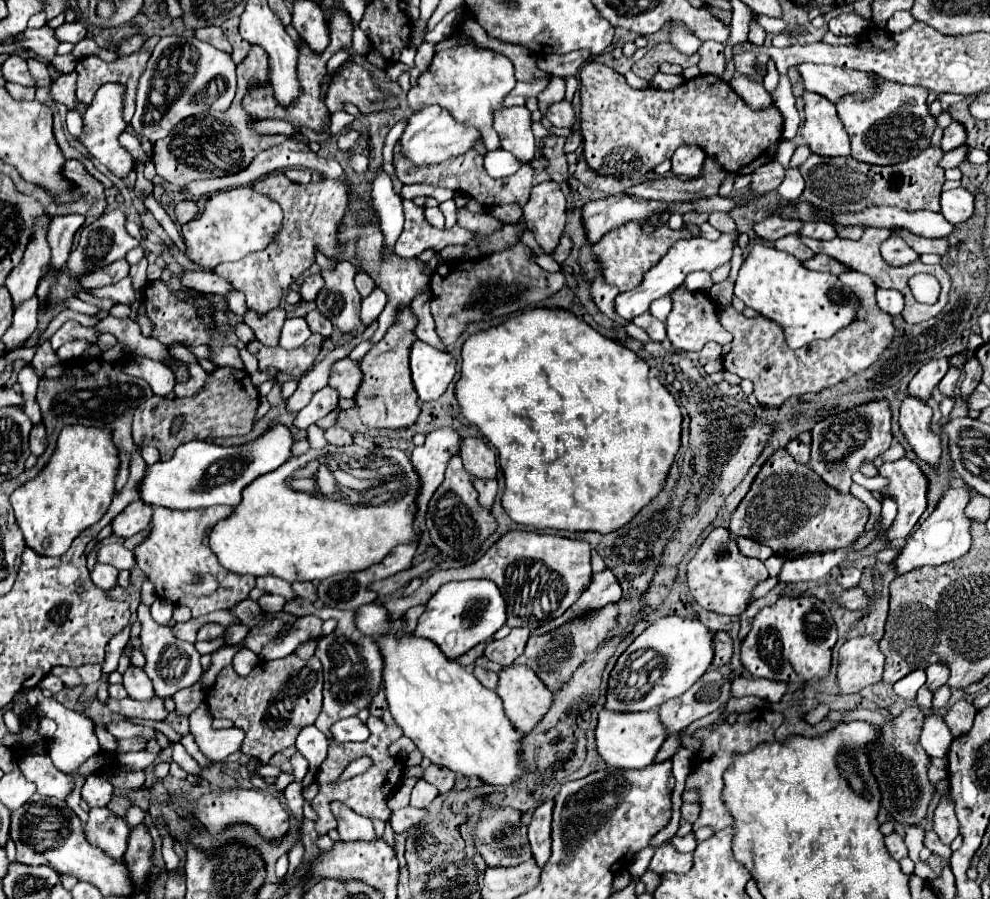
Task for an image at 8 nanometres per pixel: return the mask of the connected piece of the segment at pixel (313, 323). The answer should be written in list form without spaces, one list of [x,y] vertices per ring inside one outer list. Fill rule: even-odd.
[[[317,309],[311,311],[311,313],[305,317],[305,321],[307,321],[307,325],[309,325],[309,329],[311,329],[313,333],[319,333],[319,335],[323,337],[323,341],[327,341],[327,339],[331,337],[331,331],[333,331],[331,321],[327,321]]]

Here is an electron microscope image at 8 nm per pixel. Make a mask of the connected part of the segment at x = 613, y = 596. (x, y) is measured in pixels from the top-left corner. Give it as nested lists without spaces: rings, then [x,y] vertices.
[[[605,569],[603,573],[593,575],[593,583],[589,585],[589,589],[573,603],[571,611],[567,611],[567,615],[561,615],[559,619],[555,619],[555,623],[549,623],[549,627],[539,627],[533,631],[533,635],[543,635],[547,631],[553,631],[555,627],[561,627],[563,623],[577,619],[589,611],[597,611],[599,607],[605,607],[607,603],[617,603],[621,599],[621,587],[615,581],[613,573],[609,569]]]

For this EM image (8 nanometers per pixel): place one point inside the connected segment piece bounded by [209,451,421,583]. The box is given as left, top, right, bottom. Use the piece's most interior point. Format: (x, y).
(295, 536)

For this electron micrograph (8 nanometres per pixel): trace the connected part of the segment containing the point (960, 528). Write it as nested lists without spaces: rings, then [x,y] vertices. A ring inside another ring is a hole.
[[[949,489],[937,509],[923,521],[923,525],[905,541],[901,555],[895,559],[897,575],[913,571],[923,565],[943,565],[959,559],[965,551],[971,549],[971,523],[973,519],[965,515],[965,507],[971,501],[967,489]]]

